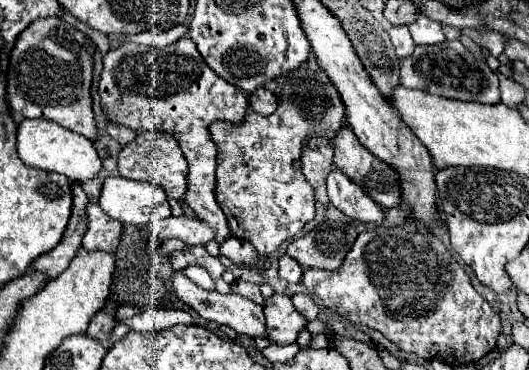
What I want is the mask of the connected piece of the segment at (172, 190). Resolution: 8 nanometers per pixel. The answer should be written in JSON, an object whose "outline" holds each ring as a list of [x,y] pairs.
{"outline":[[[147,131],[137,135],[131,143],[127,143],[117,159],[117,169],[121,177],[135,179],[135,181],[149,181],[161,185],[165,193],[177,201],[183,201],[183,189],[187,187],[187,161],[179,147],[179,141],[173,135],[161,131]]]}

